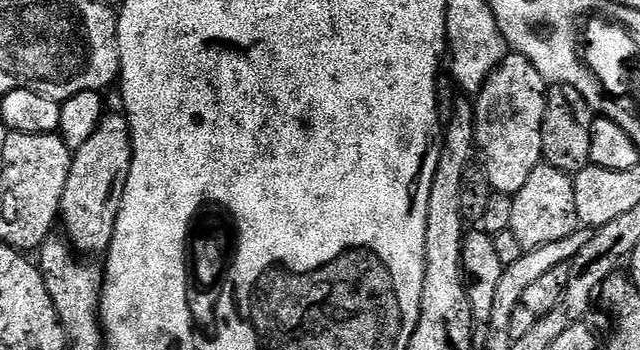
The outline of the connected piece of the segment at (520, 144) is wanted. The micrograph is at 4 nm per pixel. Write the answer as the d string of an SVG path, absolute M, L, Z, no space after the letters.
M507 54L474 97L475 146L478 155L483 155L482 171L496 193L514 197L543 160L543 119L548 87L548 81L529 58Z

